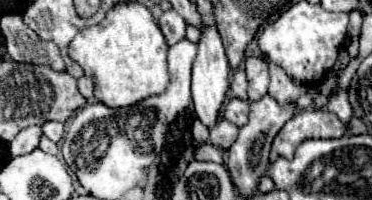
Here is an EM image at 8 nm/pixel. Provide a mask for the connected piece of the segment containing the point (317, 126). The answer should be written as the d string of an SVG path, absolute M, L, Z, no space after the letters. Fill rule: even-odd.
M327 110L299 112L277 134L277 138L273 142L273 148L271 148L271 162L277 160L277 156L283 156L283 158L291 160L295 148L303 140L341 138L345 132L347 132L345 124L333 112L327 112Z

